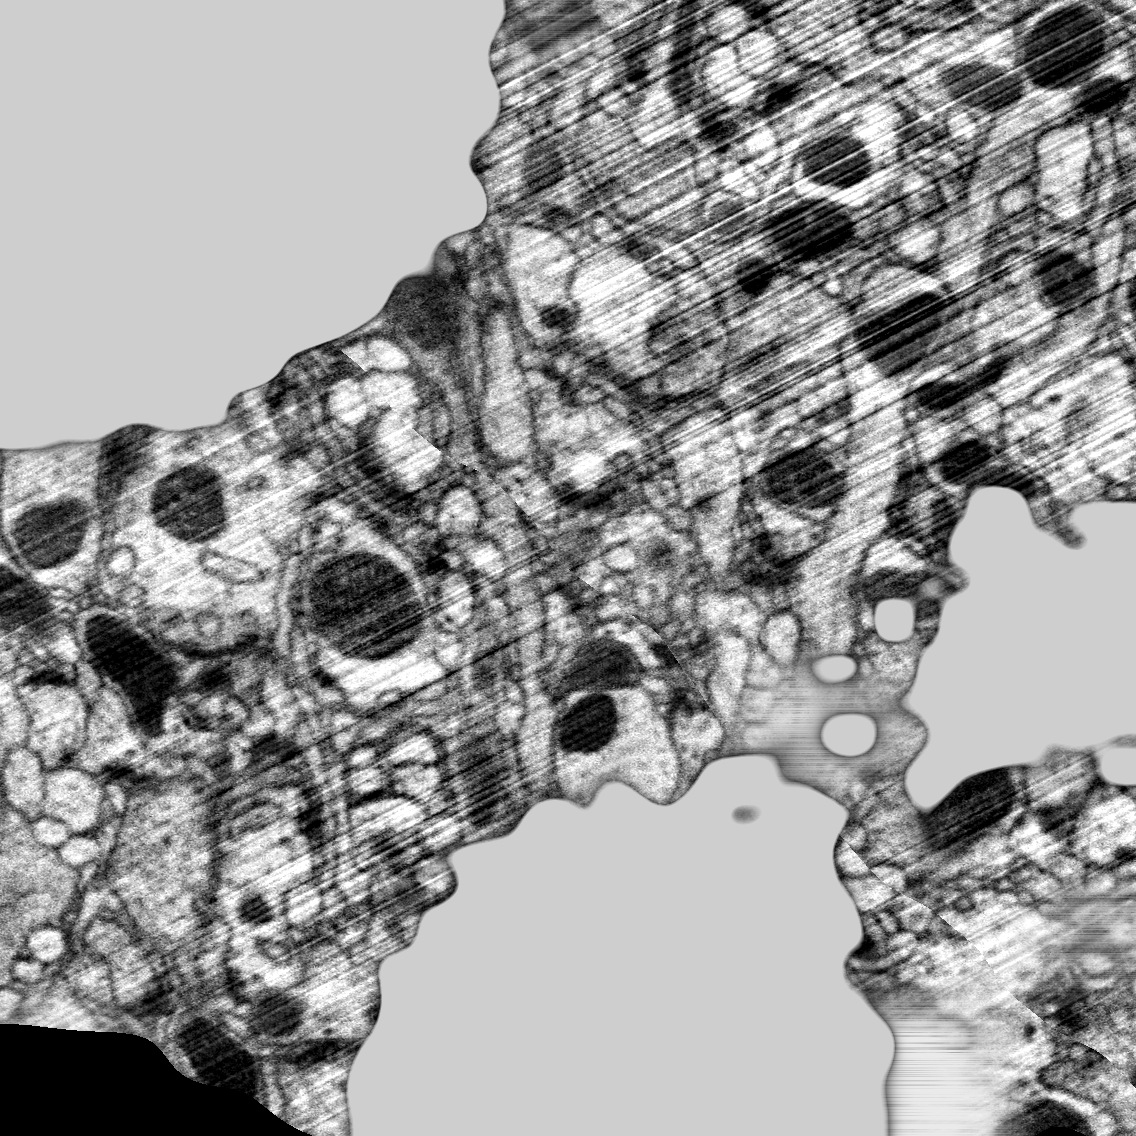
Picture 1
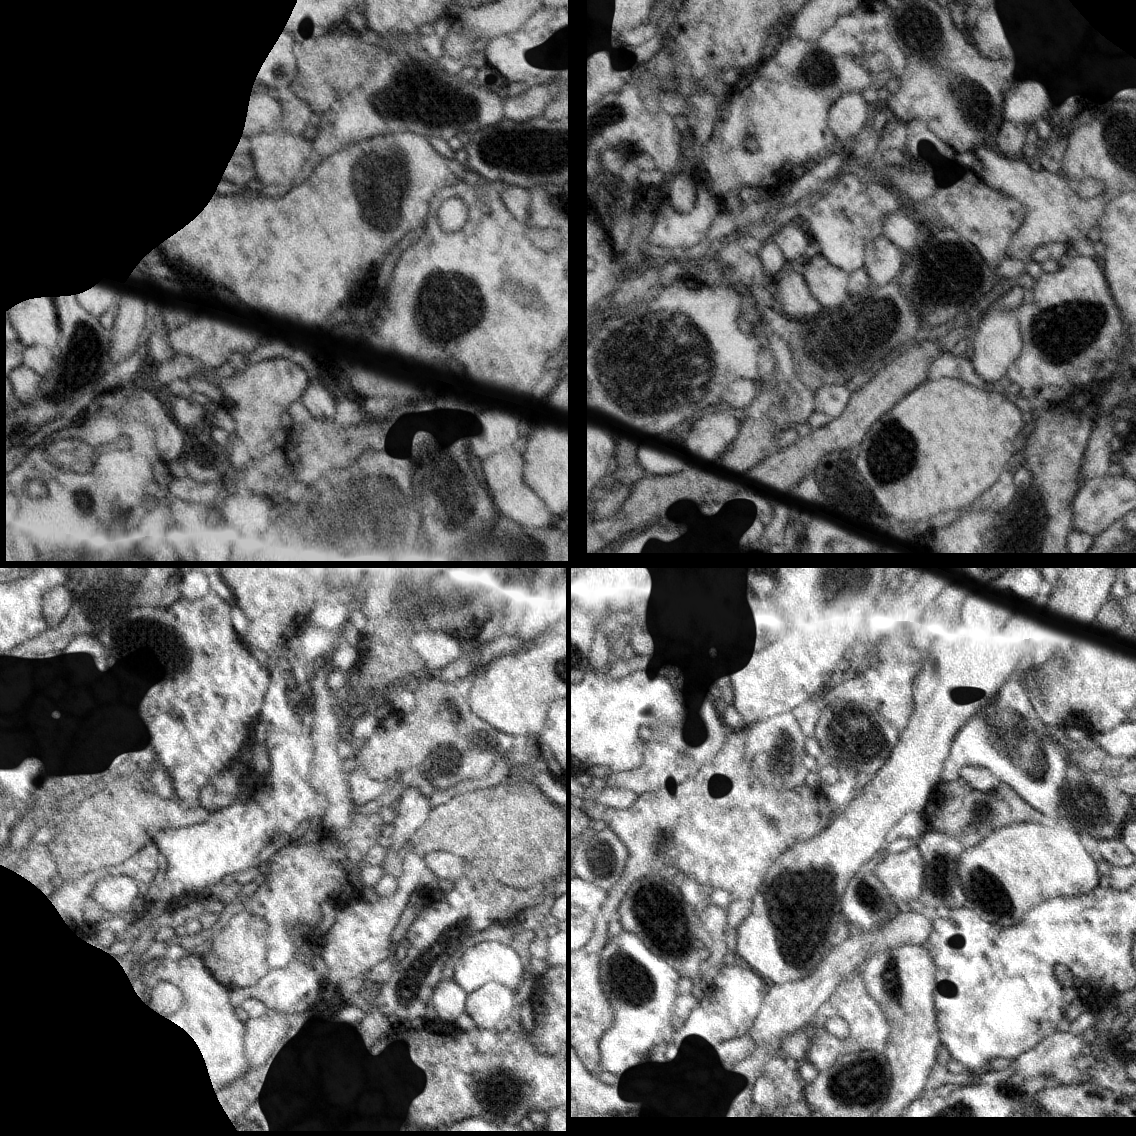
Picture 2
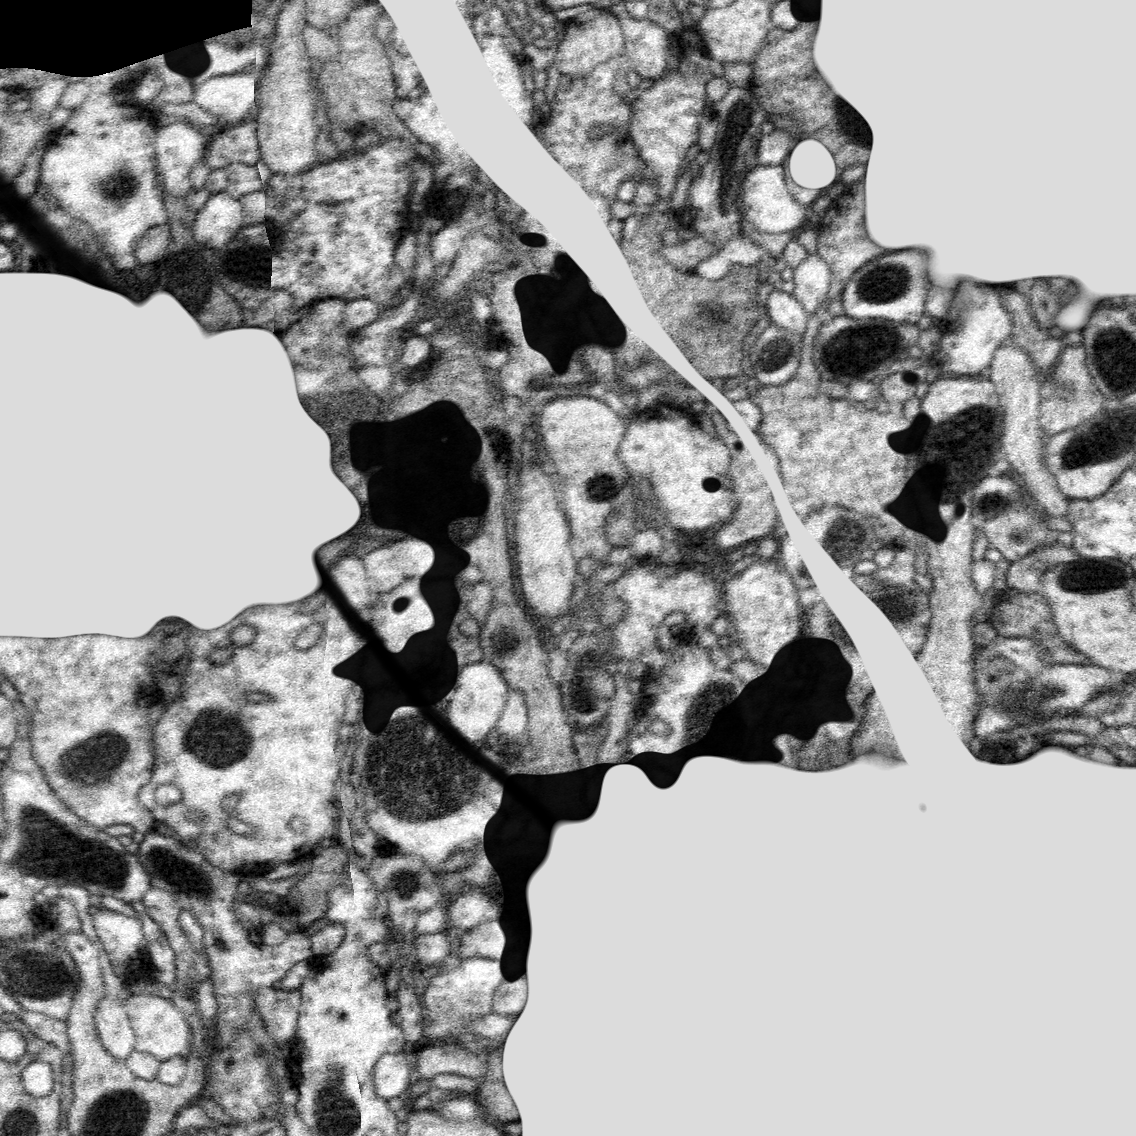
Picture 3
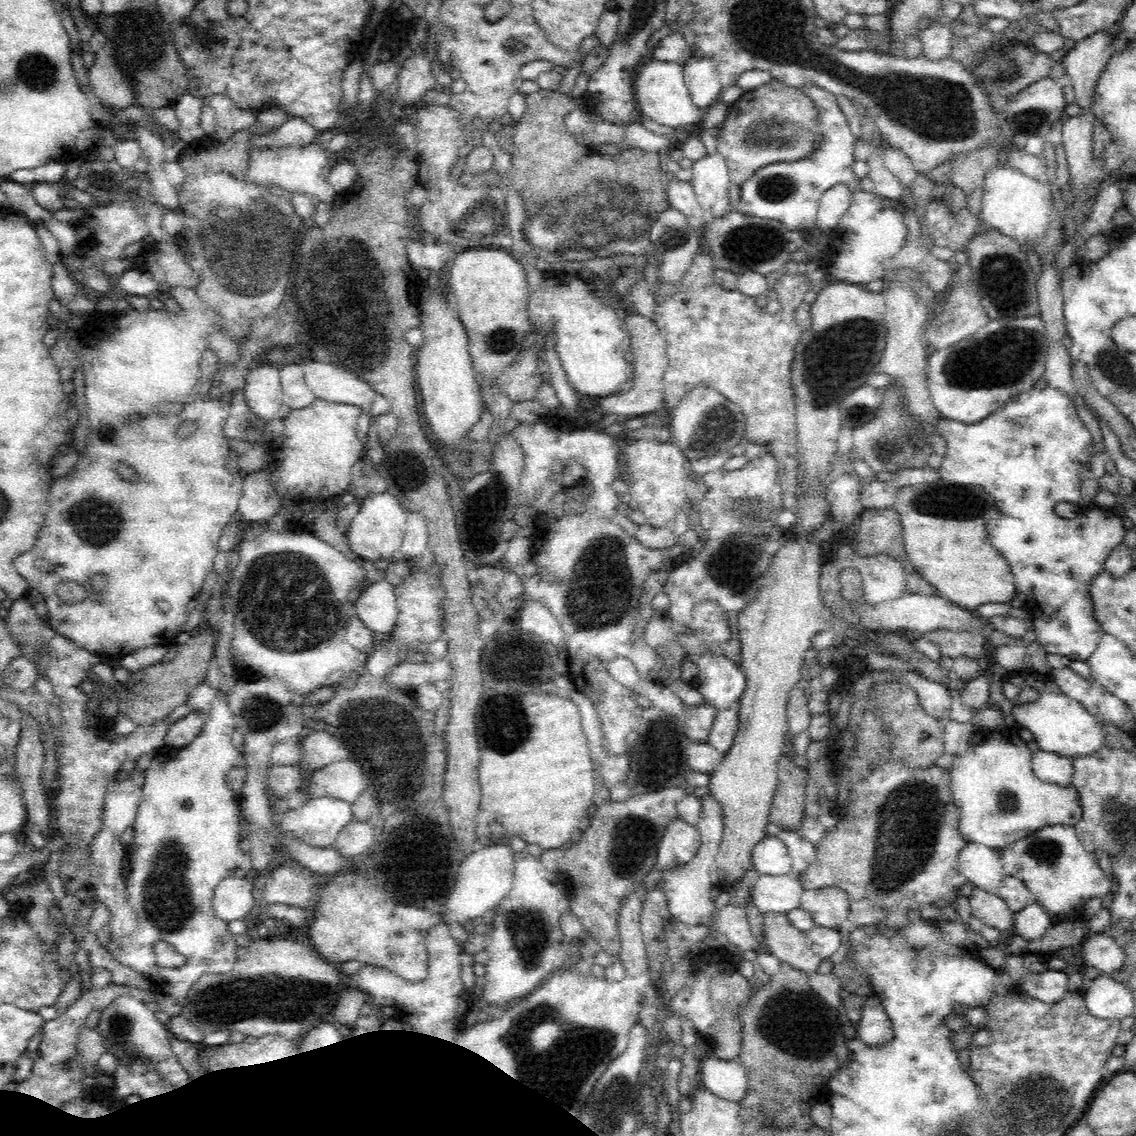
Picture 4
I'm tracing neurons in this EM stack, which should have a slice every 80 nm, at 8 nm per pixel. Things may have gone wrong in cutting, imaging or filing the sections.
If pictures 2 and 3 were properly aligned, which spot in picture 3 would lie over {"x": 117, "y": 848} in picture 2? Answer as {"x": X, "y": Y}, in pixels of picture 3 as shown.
{"x": 374, "y": 69}

